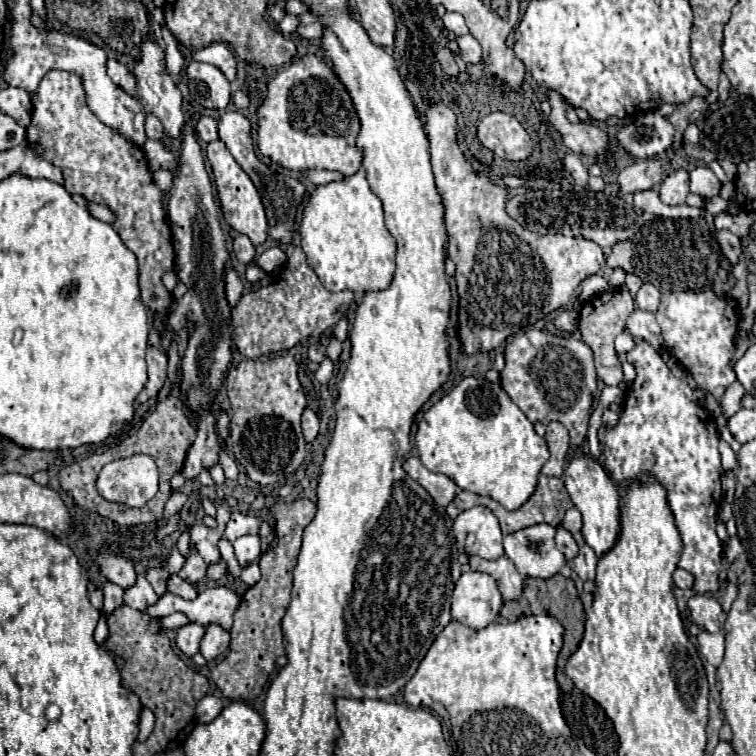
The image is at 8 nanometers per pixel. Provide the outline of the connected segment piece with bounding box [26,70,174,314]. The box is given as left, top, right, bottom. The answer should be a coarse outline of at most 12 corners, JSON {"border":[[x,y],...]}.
{"border":[[50,70],[26,140],[70,194],[108,206],[168,314],[164,192],[140,146],[102,124],[82,84]]}

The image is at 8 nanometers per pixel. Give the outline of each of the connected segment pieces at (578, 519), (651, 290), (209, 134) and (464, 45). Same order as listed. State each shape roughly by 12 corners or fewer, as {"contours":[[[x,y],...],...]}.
{"contours":[[[570,508],[562,526],[572,534],[582,528],[582,514]],[[644,282],[634,296],[638,308],[656,312],[660,292]],[[200,116],[194,130],[200,140],[218,140],[218,120]],[[472,34],[456,38],[460,58],[468,64],[482,60],[482,48]]]}

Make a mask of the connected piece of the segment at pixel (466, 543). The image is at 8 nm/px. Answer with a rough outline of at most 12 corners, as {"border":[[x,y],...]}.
{"border":[[488,508],[460,512],[452,530],[466,554],[504,556],[500,524]]}

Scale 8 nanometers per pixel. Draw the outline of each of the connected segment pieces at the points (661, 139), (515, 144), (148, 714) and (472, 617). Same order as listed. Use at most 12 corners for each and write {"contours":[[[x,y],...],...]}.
{"contours":[[[656,110],[618,128],[632,158],[654,158],[672,146],[674,126]],[[504,112],[478,124],[478,140],[504,160],[526,160],[532,140]],[[142,706],[138,740],[146,740],[154,728],[154,714]],[[460,576],[452,620],[480,630],[498,618],[492,576]]]}

